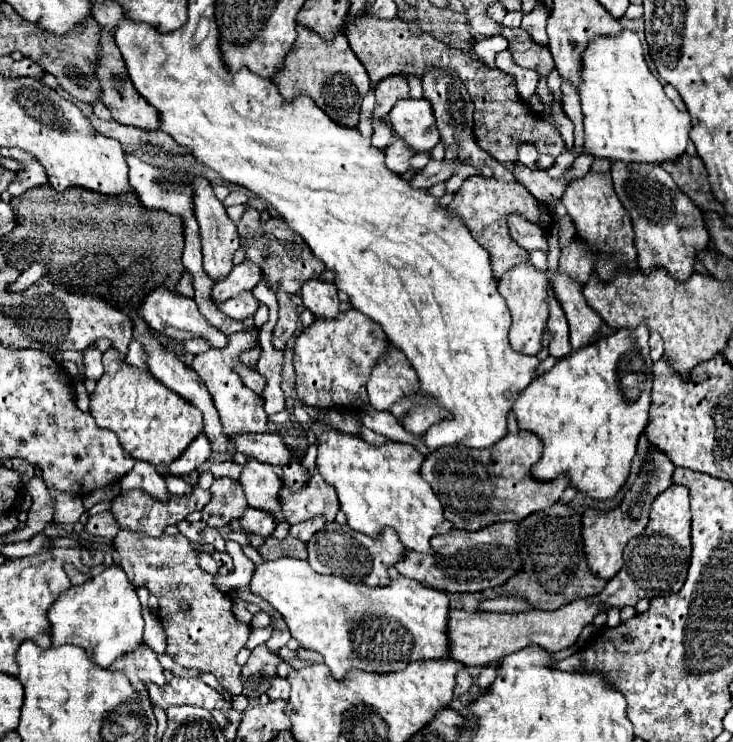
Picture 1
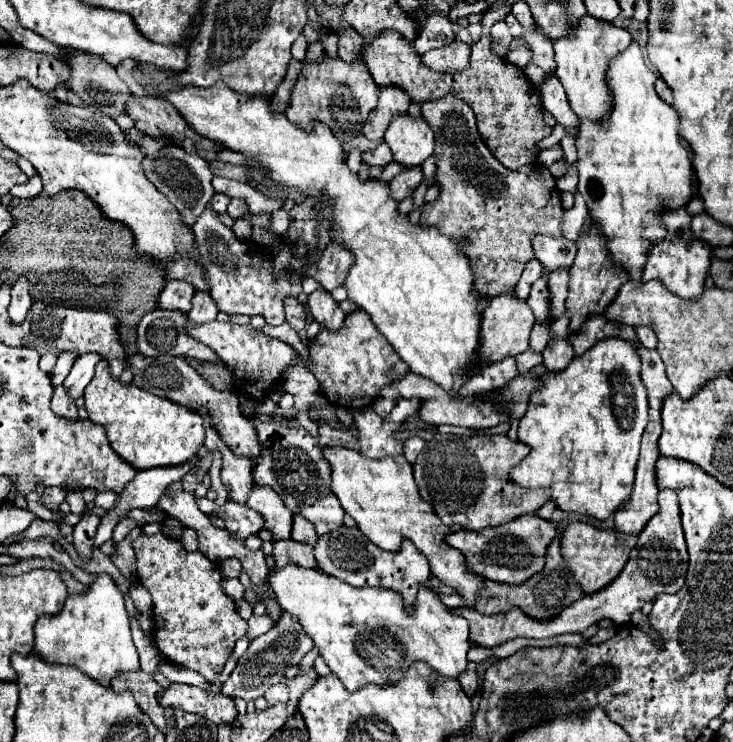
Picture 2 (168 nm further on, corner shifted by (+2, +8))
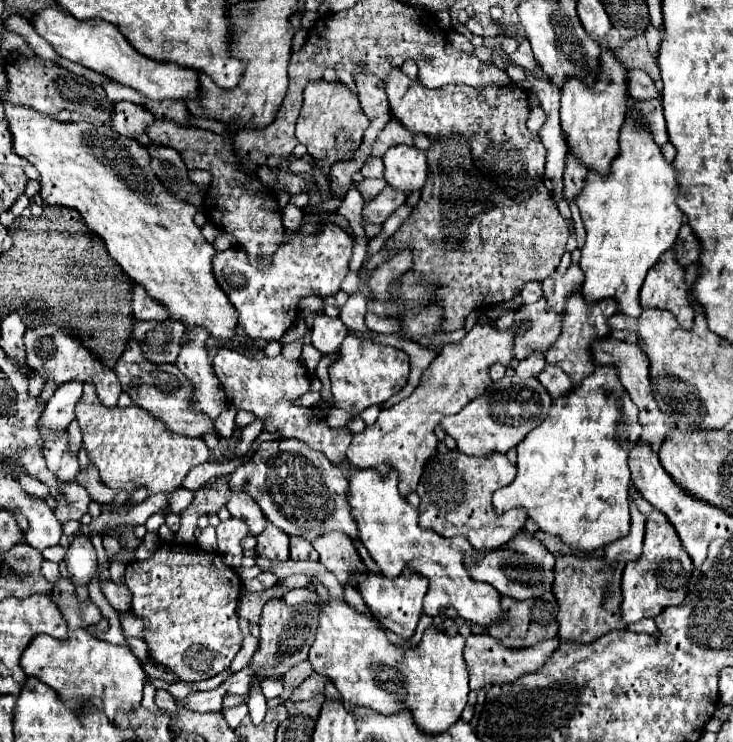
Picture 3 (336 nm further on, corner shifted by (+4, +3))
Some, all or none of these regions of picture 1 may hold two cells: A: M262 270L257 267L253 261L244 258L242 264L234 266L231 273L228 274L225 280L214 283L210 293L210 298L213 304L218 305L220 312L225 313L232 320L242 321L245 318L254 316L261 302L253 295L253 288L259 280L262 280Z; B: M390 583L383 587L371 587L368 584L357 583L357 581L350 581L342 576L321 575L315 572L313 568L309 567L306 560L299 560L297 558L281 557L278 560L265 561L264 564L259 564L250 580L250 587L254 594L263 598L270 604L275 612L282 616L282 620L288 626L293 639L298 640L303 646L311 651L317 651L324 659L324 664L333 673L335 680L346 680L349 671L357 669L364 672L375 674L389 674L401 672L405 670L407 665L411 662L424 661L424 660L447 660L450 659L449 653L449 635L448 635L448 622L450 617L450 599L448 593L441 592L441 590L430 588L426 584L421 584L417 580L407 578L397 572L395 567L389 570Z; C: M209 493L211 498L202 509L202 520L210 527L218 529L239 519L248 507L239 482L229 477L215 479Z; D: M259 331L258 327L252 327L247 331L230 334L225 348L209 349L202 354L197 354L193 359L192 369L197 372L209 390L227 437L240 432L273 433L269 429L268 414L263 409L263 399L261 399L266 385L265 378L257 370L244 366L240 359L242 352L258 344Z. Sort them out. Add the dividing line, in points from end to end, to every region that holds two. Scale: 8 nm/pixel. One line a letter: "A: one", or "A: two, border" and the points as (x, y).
A: two, border (251, 291), (240, 291), (218, 305)
B: one
C: one
D: two, border (241, 364), (238, 364), (233, 370), (247, 387), (260, 395)

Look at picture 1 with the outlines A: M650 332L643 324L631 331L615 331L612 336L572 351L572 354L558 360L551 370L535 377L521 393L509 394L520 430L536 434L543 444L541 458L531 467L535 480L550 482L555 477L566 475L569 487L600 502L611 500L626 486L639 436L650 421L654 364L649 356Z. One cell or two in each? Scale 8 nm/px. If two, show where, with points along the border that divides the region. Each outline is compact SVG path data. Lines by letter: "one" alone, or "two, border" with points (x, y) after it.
A: one

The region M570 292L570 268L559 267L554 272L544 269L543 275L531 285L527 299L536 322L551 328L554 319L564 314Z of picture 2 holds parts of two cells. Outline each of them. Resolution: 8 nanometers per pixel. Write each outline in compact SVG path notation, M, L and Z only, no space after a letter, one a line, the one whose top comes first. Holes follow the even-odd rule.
M559 267L550 275L551 317L558 319L564 314L570 292L570 268Z
M544 269L543 275L531 285L531 291L526 298L536 322L547 326L547 328L551 328L554 322L554 317L551 317L550 275L551 272Z

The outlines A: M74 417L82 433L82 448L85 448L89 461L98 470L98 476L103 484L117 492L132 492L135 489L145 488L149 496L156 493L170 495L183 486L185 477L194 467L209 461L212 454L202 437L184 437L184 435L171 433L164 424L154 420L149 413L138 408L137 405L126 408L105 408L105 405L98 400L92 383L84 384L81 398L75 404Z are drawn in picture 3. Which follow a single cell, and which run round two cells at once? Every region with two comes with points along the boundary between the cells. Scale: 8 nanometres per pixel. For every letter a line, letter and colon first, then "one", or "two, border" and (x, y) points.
A: one

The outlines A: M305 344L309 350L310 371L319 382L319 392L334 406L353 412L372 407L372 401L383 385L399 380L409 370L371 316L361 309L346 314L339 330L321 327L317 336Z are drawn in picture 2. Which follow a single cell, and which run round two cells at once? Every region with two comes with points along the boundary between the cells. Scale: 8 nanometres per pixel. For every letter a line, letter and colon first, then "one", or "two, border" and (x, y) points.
A: one

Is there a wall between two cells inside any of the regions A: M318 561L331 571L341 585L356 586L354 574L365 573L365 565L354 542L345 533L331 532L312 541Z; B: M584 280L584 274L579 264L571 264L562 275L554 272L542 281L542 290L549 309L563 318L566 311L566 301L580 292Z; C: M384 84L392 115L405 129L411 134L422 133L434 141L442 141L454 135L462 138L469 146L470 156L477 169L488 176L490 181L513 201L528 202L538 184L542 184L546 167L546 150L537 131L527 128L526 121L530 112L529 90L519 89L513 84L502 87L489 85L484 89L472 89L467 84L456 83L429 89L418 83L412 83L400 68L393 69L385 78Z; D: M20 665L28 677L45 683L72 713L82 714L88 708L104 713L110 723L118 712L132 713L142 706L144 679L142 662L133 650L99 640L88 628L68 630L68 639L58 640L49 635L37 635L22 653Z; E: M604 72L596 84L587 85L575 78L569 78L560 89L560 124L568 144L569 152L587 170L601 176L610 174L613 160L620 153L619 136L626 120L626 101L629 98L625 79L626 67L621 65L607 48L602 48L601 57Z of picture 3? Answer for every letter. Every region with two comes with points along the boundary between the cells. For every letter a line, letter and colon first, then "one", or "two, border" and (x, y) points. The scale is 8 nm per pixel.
A: one
B: one
C: one
D: one
E: one

